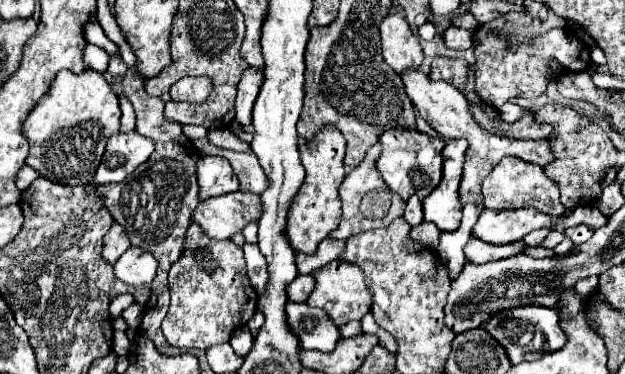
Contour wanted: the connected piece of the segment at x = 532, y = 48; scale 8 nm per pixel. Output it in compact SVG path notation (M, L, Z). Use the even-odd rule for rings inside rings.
M557 28L551 30L533 42L523 42L515 48L505 50L505 42L499 40L495 34L483 34L481 44L475 48L475 90L479 98L495 108L501 108L509 98L523 96L523 98L537 98L547 88L547 78L551 76L549 60L555 58L565 70L581 72L587 70L591 64L589 48L571 28Z

